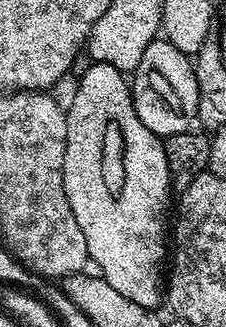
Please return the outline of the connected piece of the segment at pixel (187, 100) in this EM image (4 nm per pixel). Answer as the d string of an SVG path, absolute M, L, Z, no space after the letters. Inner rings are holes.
M156 38L145 49L138 67L133 71L130 87L137 117L141 119L141 123L144 123L145 127L149 128L149 131L153 131L161 139L171 137L173 134L183 133L184 130L192 126L198 116L199 88L197 87L194 64L188 54L178 51L164 38Z

